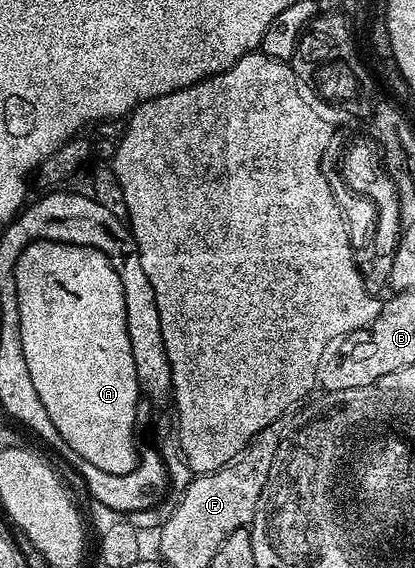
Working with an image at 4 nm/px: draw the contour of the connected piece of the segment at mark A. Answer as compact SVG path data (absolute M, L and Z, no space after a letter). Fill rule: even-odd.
M36 242L28 244L16 263L16 293L24 333L22 354L28 359L26 370L30 370L30 382L34 382L34 390L38 390L51 422L71 450L109 474L129 474L137 464L135 408L142 393L126 330L126 305L119 275L112 262L98 250L57 244L51 249L56 289L50 290L47 250ZM100 428L116 428L116 460L100 460Z

